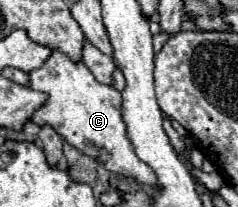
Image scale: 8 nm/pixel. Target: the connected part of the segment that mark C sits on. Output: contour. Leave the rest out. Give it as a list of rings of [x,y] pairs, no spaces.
[[[52,52],[50,58],[40,68],[32,70],[28,76],[30,76],[30,88],[44,92],[48,96],[48,100],[30,118],[34,124],[52,126],[66,142],[70,142],[86,156],[98,160],[108,172],[132,178],[140,186],[148,186],[152,190],[158,188],[156,174],[146,162],[142,162],[136,156],[134,146],[128,140],[126,124],[122,120],[120,90],[96,82],[92,72],[84,64],[74,64],[62,52]]]

